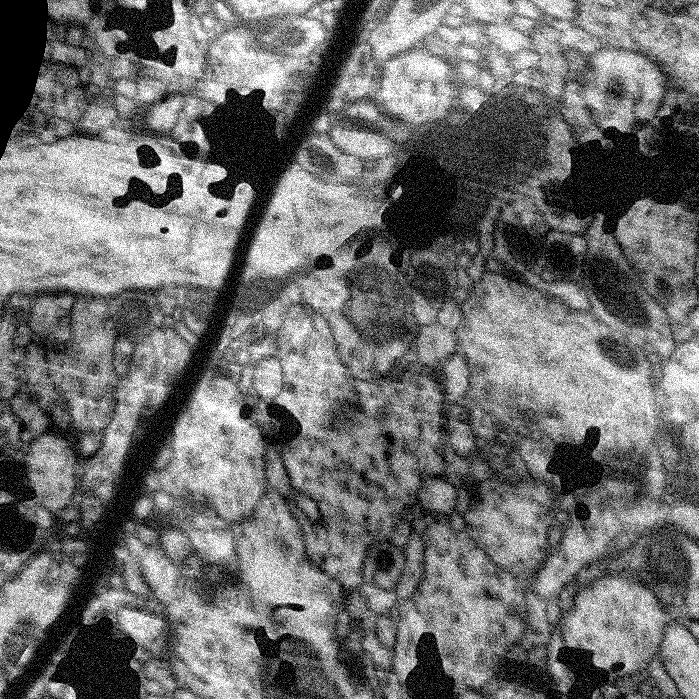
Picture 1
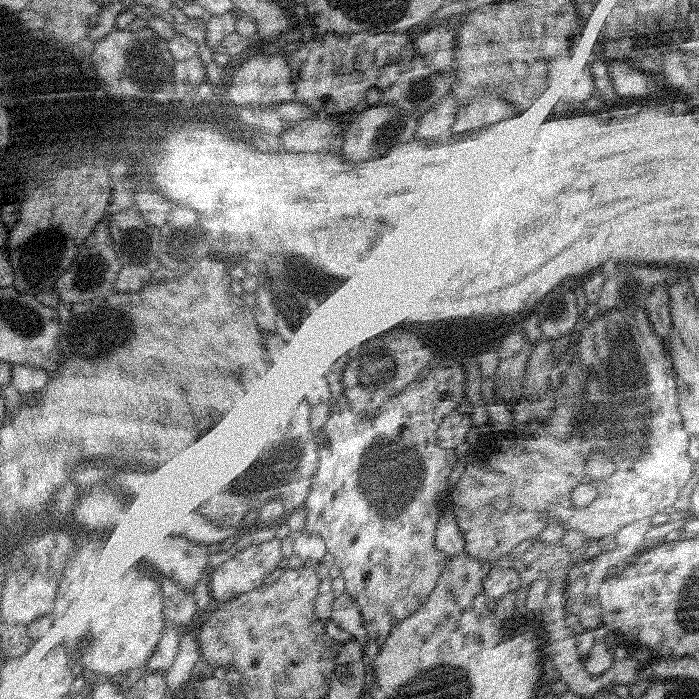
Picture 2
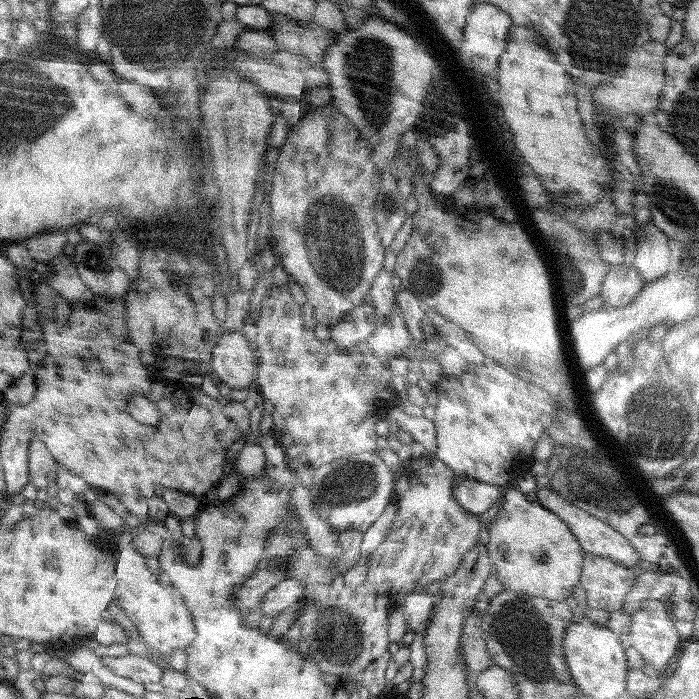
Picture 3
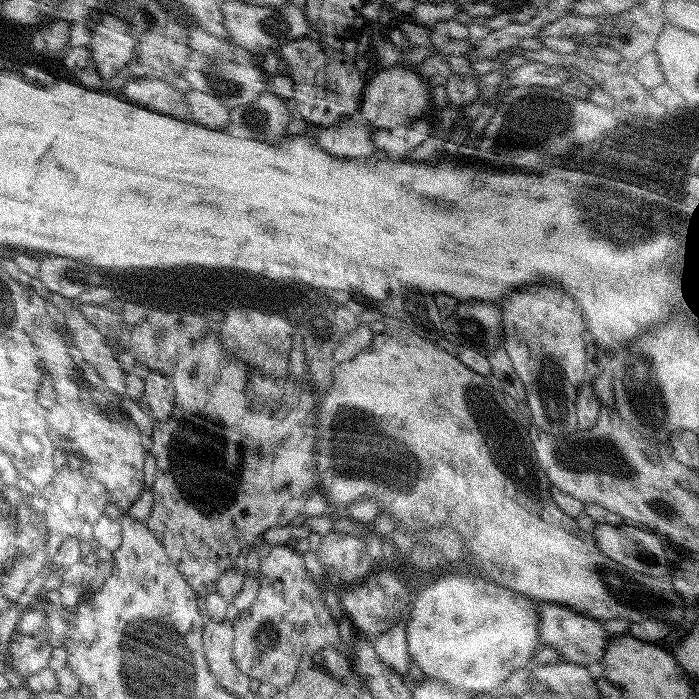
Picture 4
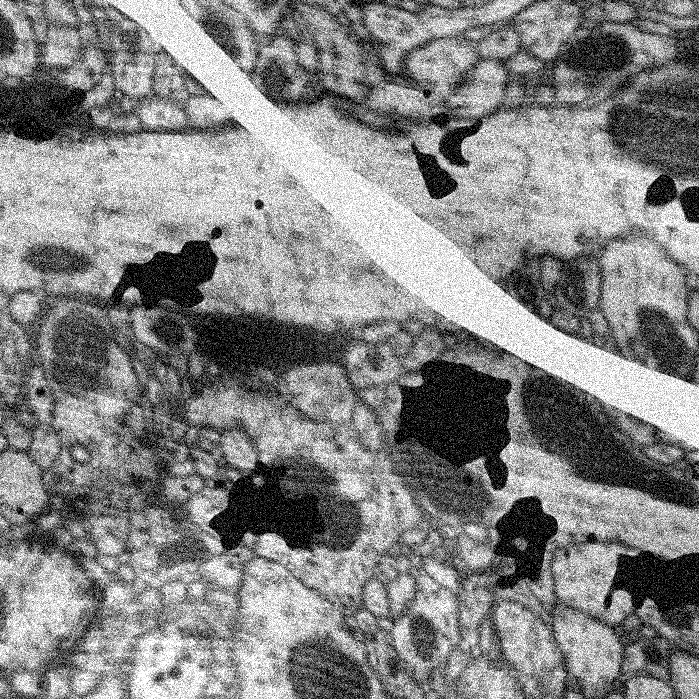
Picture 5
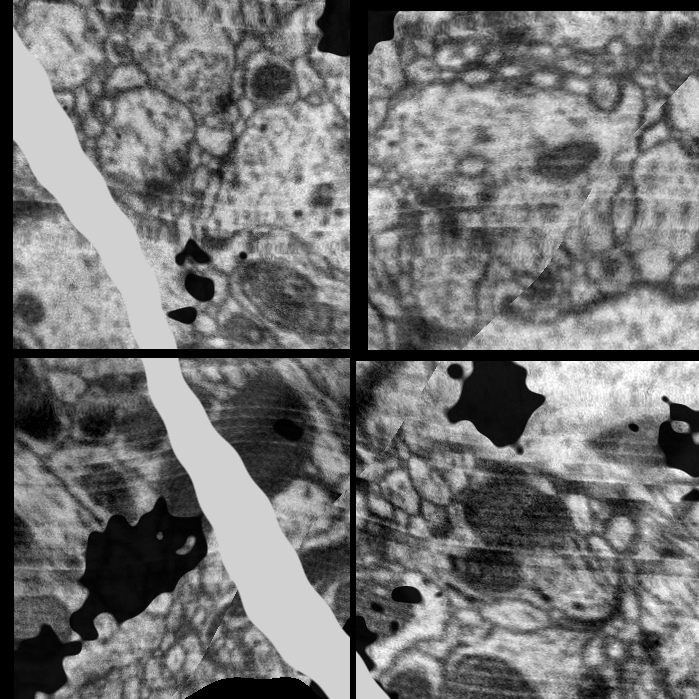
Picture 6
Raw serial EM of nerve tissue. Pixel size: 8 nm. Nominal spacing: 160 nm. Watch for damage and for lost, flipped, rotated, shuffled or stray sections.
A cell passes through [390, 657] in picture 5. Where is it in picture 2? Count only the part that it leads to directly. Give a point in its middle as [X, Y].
[346, 688]

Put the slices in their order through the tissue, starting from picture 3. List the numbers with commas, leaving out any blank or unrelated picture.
3, 6, 1, 2, 4, 5

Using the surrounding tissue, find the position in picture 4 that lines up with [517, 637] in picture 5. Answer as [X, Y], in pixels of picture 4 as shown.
[363, 658]

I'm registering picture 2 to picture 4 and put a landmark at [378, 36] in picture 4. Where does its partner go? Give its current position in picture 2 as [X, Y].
[286, 20]

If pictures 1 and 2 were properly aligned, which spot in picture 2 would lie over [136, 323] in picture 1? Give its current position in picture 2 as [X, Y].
[632, 299]

